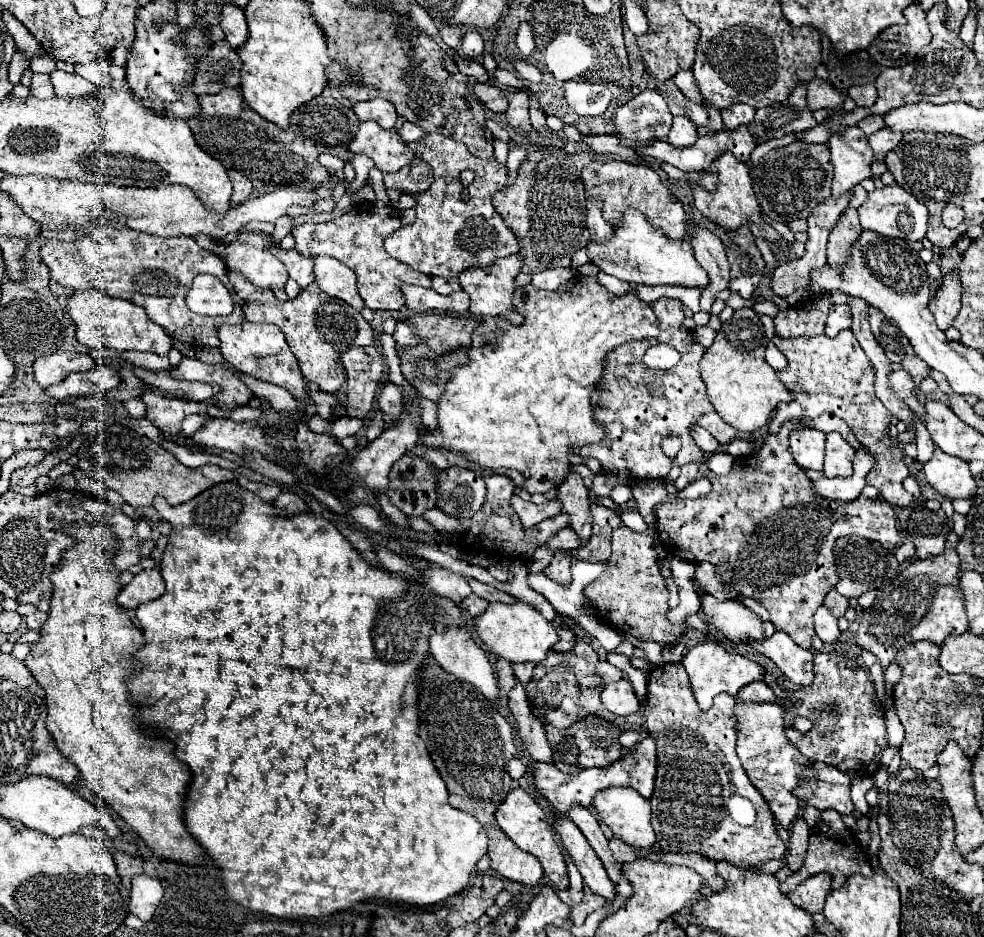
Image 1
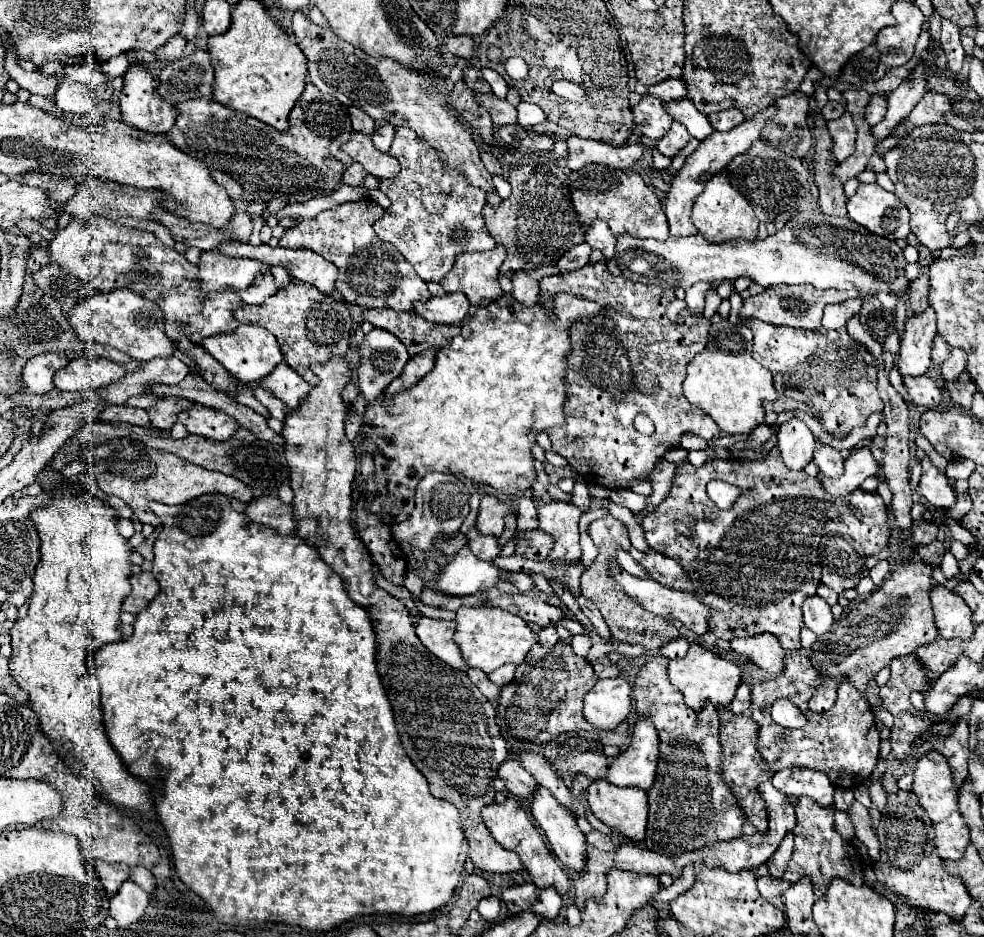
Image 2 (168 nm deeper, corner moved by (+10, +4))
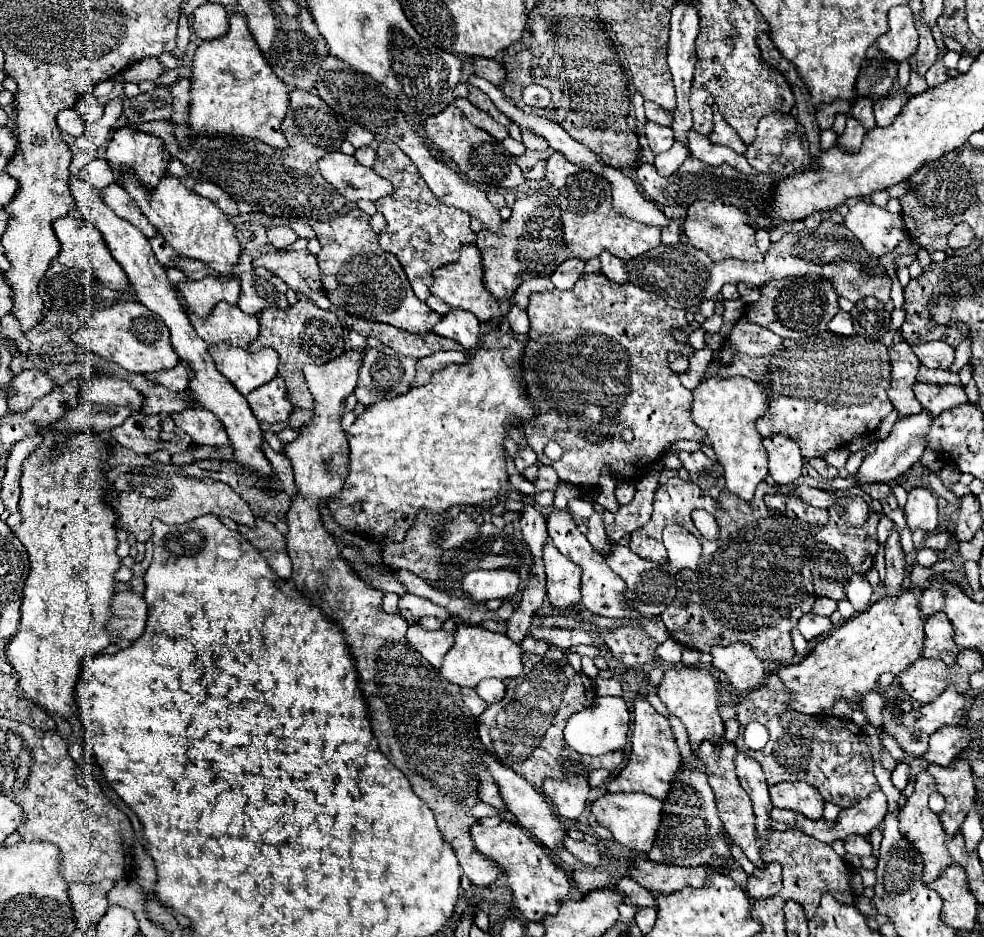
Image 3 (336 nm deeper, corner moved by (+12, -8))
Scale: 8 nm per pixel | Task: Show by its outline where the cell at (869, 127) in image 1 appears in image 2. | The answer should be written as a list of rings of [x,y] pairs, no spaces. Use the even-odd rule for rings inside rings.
[[[872,95],[870,105],[866,109],[866,121],[870,121],[870,125],[876,125],[884,119],[884,115],[886,115],[886,97]]]

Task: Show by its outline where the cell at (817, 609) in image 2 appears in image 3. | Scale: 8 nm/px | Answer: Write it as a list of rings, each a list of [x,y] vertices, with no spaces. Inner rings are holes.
[[[806,613],[800,621],[798,621],[798,629],[802,633],[802,637],[806,641],[812,641],[824,633],[828,633],[832,629],[832,621],[828,617],[822,617],[822,615],[816,615],[816,613]]]

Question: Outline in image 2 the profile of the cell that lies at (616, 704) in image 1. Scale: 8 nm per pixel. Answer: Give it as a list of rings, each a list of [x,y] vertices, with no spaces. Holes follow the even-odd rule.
[[[624,677],[598,679],[584,697],[584,719],[598,729],[612,731],[626,721],[632,703],[632,687]]]

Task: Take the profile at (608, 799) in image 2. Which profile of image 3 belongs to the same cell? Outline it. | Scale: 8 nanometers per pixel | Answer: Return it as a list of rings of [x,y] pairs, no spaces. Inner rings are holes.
[[[604,793],[590,805],[590,811],[594,813],[594,817],[598,819],[598,823],[602,827],[612,831],[612,835],[618,843],[622,843],[624,847],[628,847],[632,851],[648,853],[654,843],[658,825],[660,825],[662,805],[664,803],[660,799],[650,797],[646,793]]]

